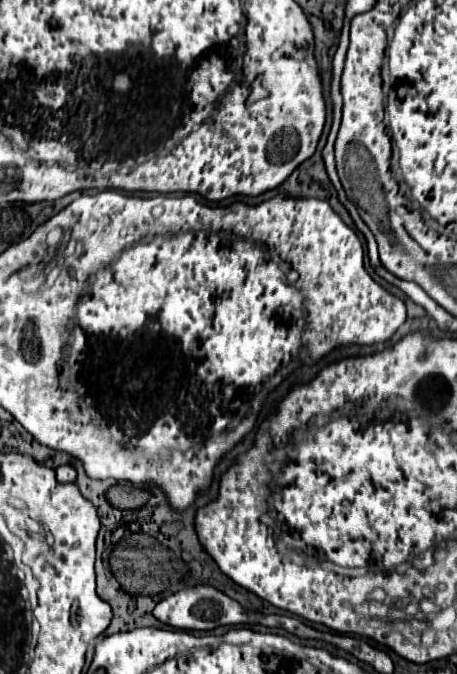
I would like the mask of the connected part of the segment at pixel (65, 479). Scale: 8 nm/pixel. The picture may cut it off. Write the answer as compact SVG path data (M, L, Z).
M60 465L60 469L56 469L56 477L62 483L74 483L76 481L76 469L72 465Z

